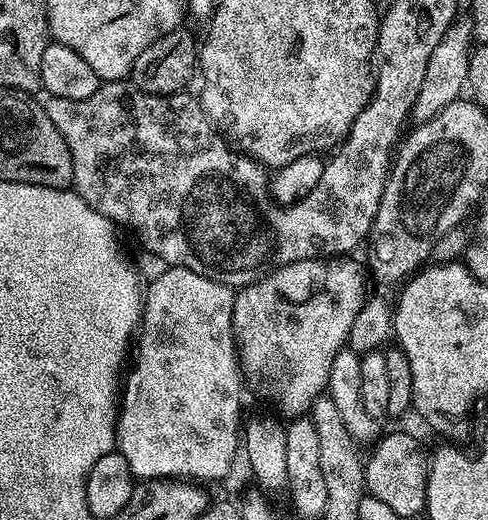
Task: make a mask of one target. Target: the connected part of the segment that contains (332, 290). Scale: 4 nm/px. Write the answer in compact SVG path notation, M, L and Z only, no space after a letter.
M349 256L313 257L272 269L235 295L232 308L233 338L238 367L246 387L259 398L273 402L285 418L306 415L327 388L331 365L348 343L351 325L366 305L367 282L362 268Z

